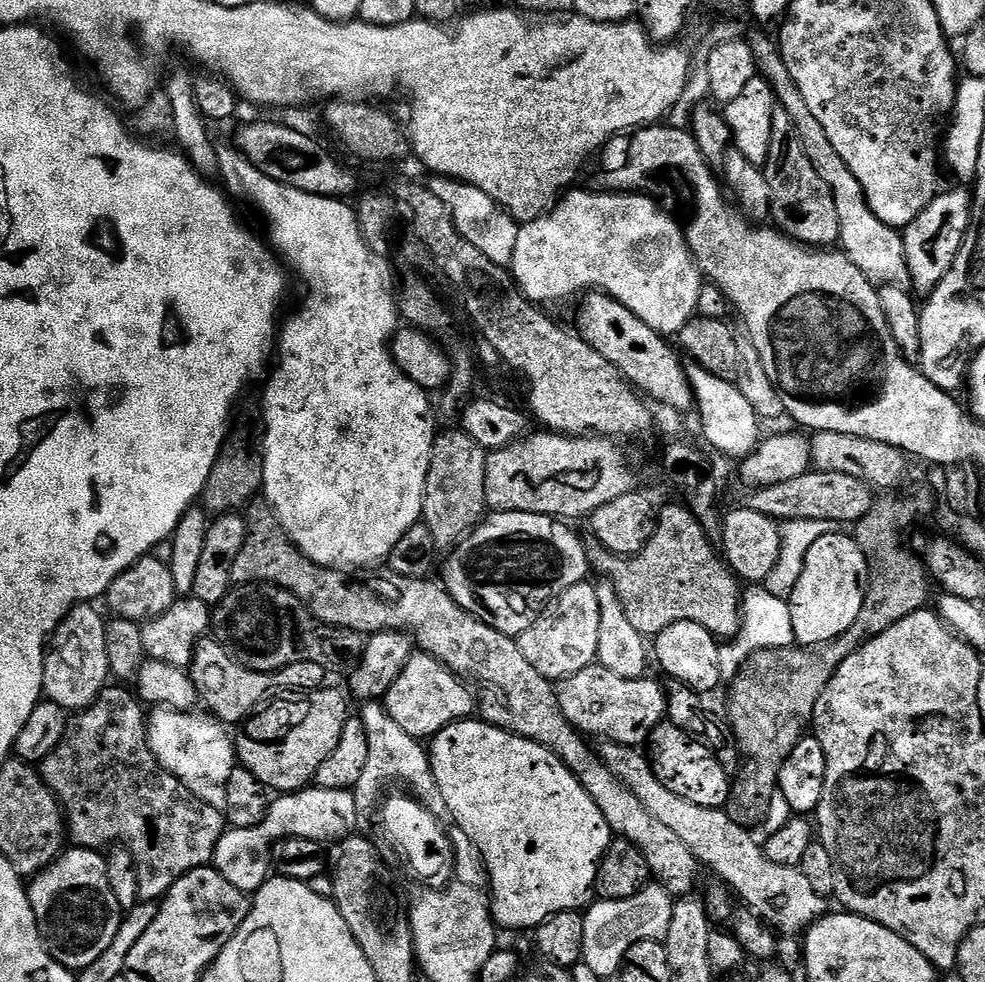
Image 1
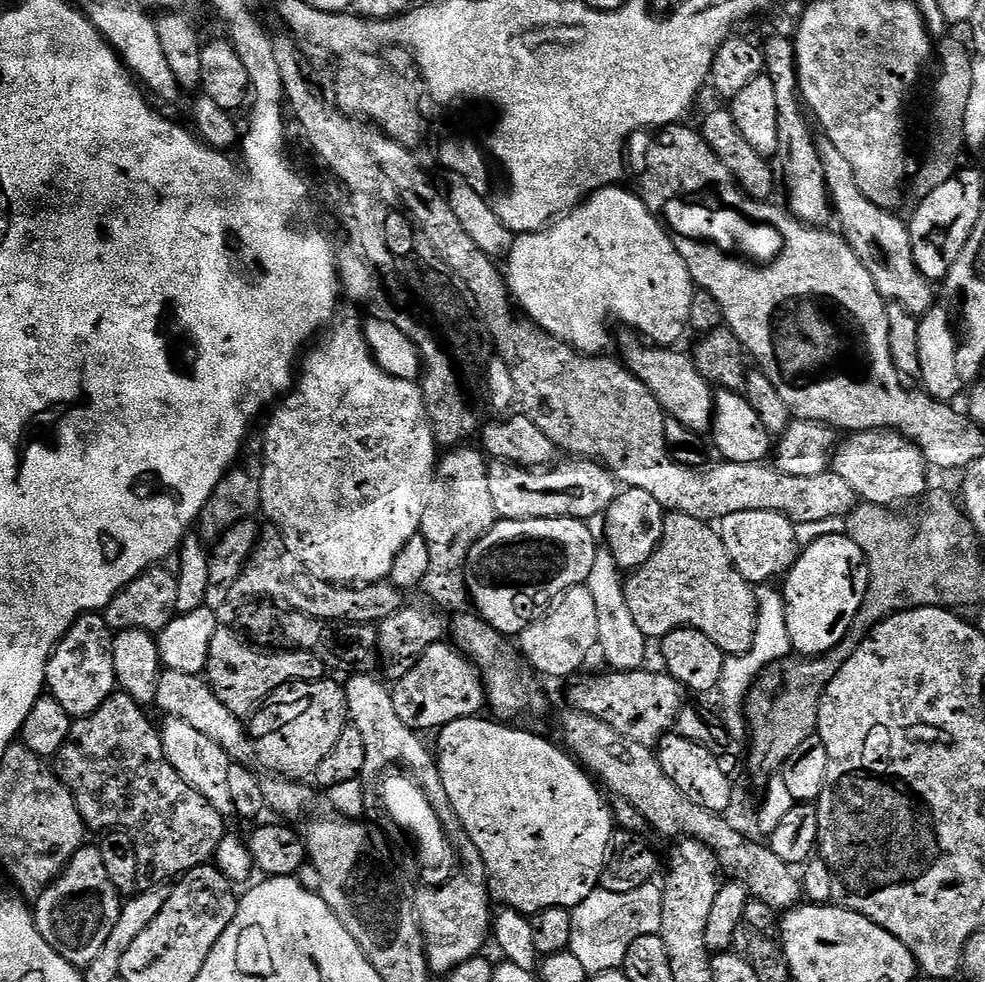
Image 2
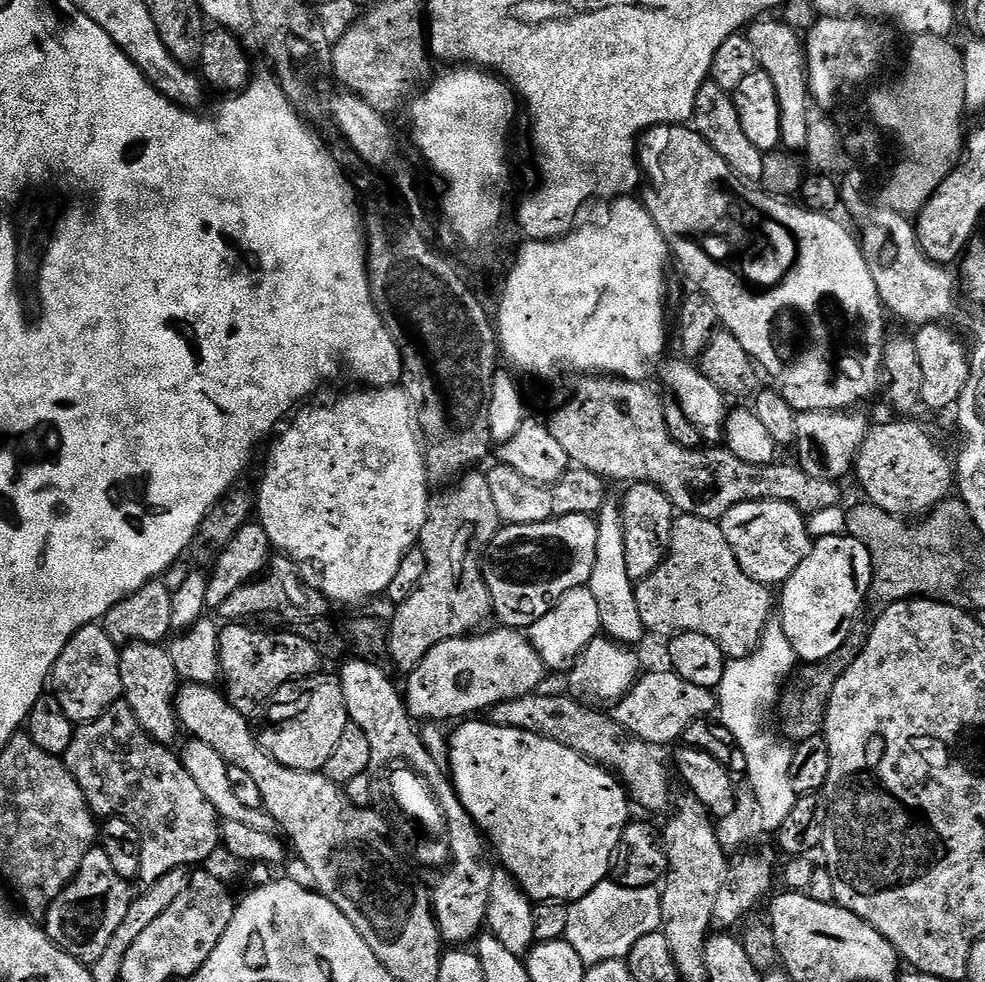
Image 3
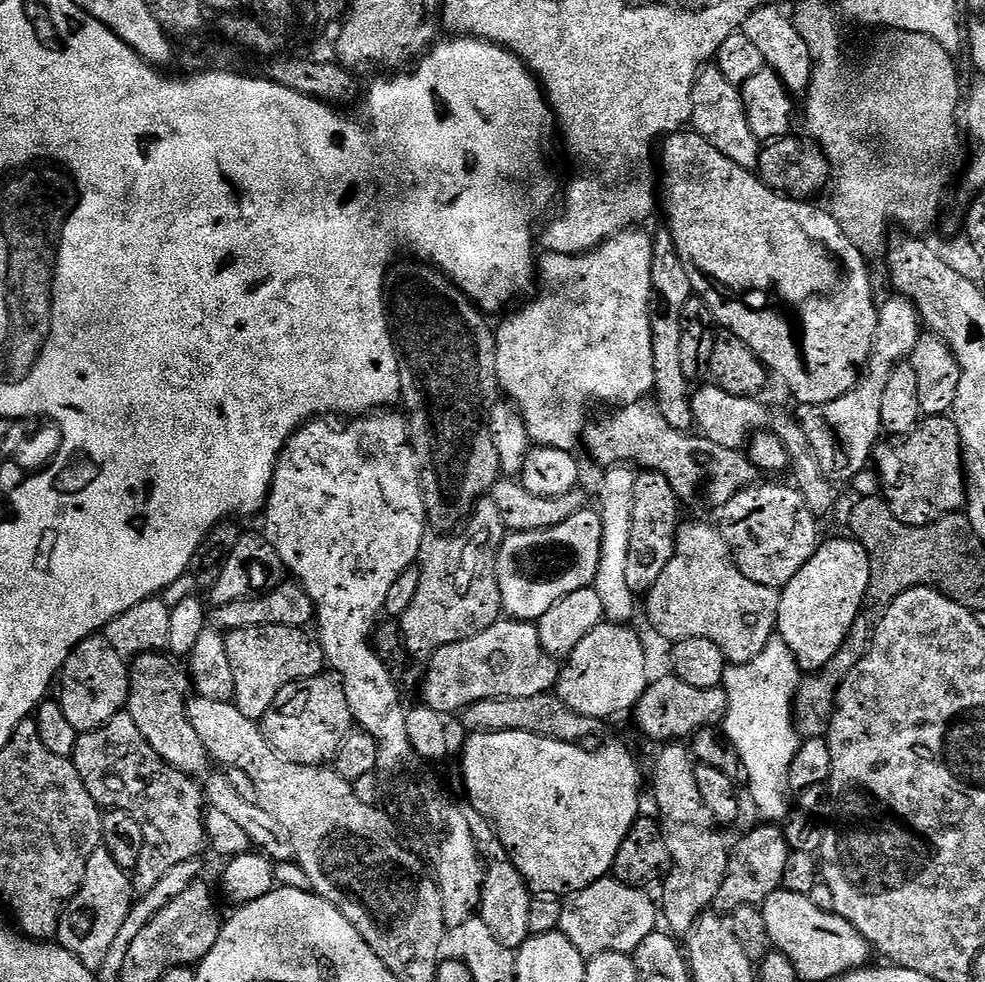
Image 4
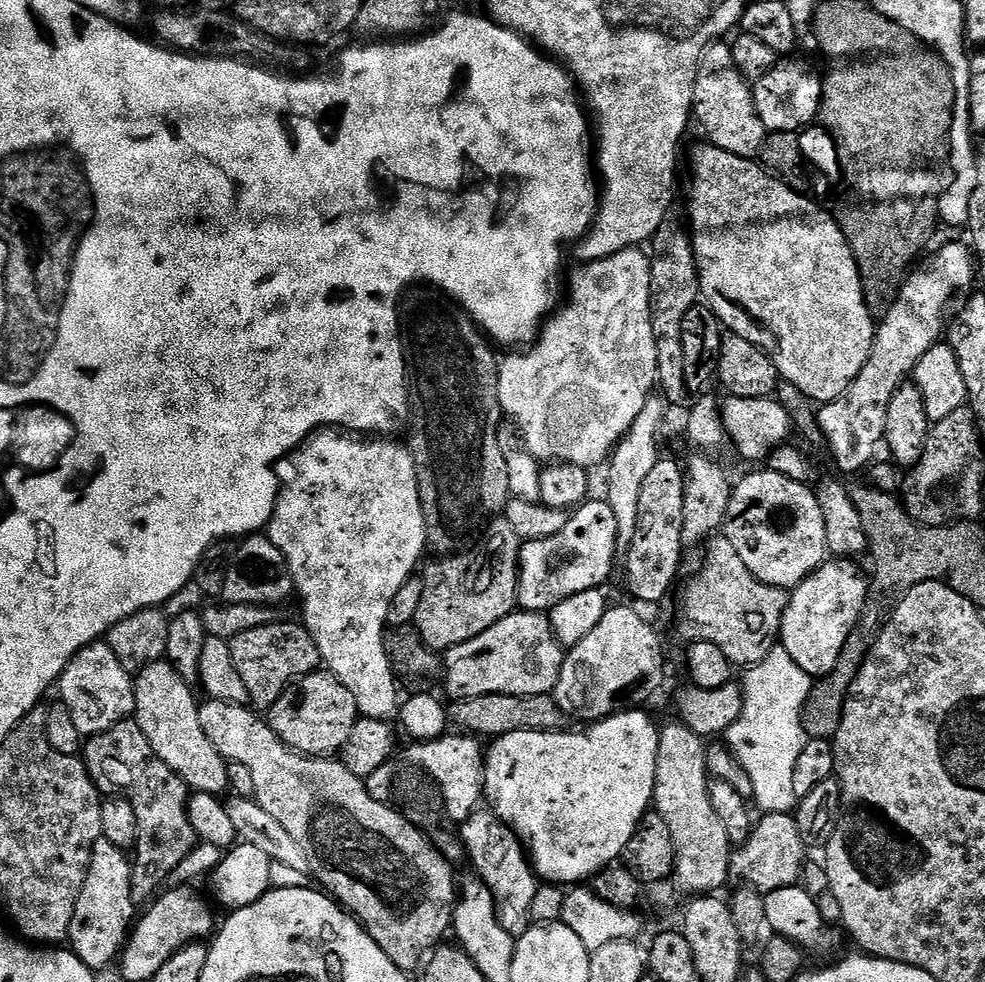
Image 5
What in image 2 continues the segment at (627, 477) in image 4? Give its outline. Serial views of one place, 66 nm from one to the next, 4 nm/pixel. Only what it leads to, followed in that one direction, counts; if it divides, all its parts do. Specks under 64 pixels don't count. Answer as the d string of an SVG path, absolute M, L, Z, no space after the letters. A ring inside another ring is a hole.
M607 546L597 547L594 567L586 581L586 587L594 597L594 607L598 609L598 648L604 651L604 660L609 669L617 672L634 672L645 667L644 659L648 656L649 637L638 630L630 606L626 600L624 582L626 576Z

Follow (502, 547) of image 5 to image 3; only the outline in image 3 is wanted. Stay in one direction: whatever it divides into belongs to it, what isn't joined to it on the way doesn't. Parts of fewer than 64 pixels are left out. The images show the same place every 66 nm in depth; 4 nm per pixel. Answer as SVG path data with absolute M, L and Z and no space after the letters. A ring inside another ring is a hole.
M469 470L459 477L451 486L440 490L428 501L428 517L426 526L422 526L418 546L426 554L426 578L422 578L420 588L406 602L395 605L392 620L390 619L390 660L393 660L404 674L413 672L438 646L438 642L446 642L450 638L467 637L475 633L493 615L492 595L484 581L482 557L487 553L488 545L500 533L501 522L498 509L490 491L487 475L480 470Z

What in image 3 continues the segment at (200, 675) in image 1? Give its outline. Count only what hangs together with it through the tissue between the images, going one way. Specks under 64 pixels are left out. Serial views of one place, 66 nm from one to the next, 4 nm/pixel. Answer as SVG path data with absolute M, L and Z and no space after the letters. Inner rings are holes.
M228 622L220 628L220 674L222 691L234 710L251 717L260 704L261 708L267 705L292 681L317 675L321 671L322 653L307 635L299 636L296 630L263 632L247 626L244 622Z

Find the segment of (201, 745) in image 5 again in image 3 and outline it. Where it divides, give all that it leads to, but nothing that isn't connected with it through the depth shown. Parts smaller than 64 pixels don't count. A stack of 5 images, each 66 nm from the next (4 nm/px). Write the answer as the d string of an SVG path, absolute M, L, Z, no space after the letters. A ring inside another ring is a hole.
M134 642L120 648L120 673L124 686L123 699L134 710L134 718L159 744L175 745L176 735L181 735L180 717L176 715L176 694L182 683L174 670L172 653L164 644Z

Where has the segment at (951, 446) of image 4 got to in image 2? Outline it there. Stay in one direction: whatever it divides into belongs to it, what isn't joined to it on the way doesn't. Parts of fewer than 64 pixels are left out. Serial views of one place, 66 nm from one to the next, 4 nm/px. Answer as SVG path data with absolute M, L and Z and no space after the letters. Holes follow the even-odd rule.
M875 428L845 435L836 445L830 468L831 471L838 474L838 478L842 478L845 482L850 482L850 486L854 486L857 497L863 503L885 506L900 506L896 504L904 504L907 500L918 499L928 488L928 472L930 473L930 465L920 453L919 446L901 436L900 433L886 428Z

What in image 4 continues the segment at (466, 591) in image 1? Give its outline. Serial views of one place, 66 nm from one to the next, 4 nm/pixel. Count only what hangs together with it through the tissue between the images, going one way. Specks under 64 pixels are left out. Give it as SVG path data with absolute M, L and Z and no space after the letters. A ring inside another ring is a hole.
M596 510L579 512L566 518L566 522L546 530L508 532L496 557L496 577L502 594L504 612L513 620L539 622L542 614L546 614L546 610L550 610L554 602L562 602L566 594L574 594L574 590L582 590L595 585L601 554L602 518Z

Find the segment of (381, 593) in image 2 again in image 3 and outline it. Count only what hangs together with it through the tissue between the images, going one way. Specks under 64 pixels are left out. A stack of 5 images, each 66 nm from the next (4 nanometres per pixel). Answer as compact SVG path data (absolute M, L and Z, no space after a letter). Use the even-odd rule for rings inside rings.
M275 555L269 563L267 576L261 577L239 590L234 590L220 609L221 618L226 622L250 620L252 616L262 614L278 614L288 620L289 625L296 626L298 622L306 624L315 622L329 615L330 602L326 596L315 587L308 587L298 578L298 566L287 556Z

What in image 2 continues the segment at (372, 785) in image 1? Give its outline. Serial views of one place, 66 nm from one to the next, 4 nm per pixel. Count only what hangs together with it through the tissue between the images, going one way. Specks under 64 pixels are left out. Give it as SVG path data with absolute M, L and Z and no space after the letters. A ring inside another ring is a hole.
M356 674L351 677L352 681L347 681L346 691L348 694L348 714L354 721L354 726L362 730L362 739L366 742L366 766L362 773L365 781L371 782L387 764L409 764L412 767L411 775L422 785L425 795L431 800L433 807L437 810L450 809L450 798L446 794L446 786L442 786L442 774L436 765L436 757L423 744L421 733L415 732L402 718L398 718L397 711L394 710L394 702L389 685L384 685L382 681L375 680L377 677L372 674Z

